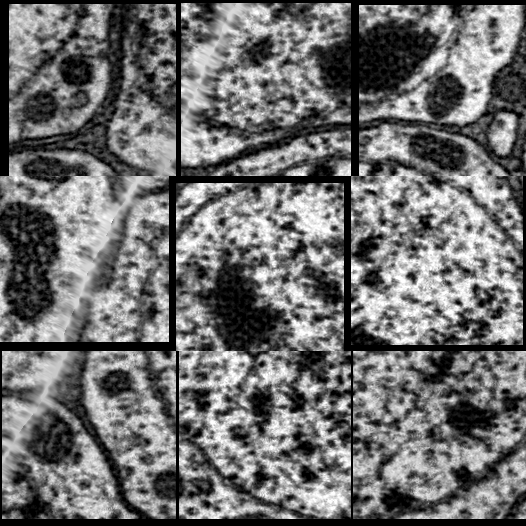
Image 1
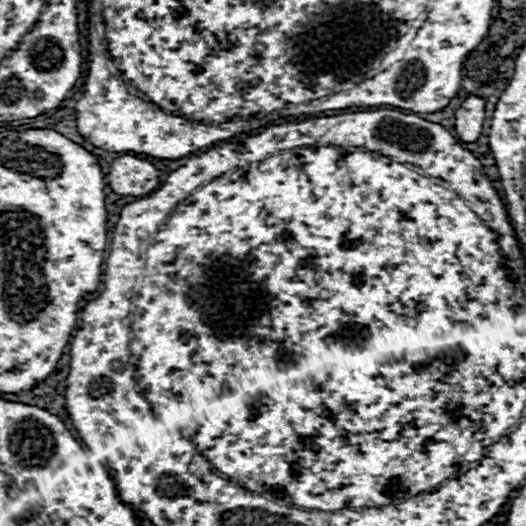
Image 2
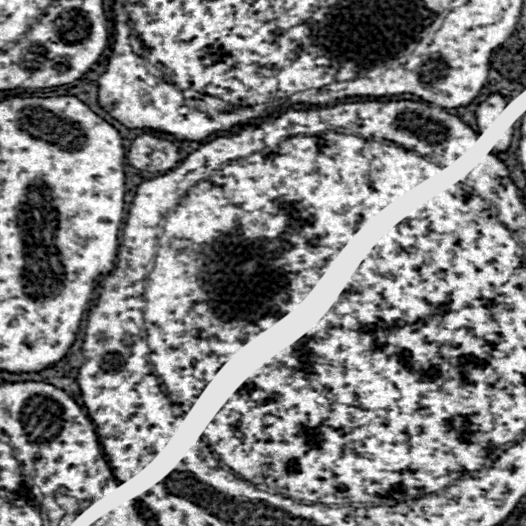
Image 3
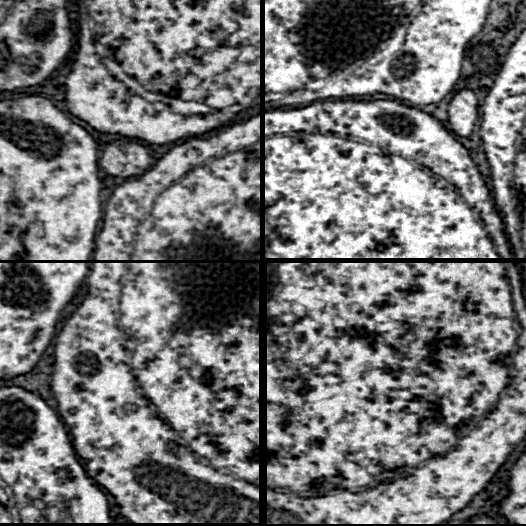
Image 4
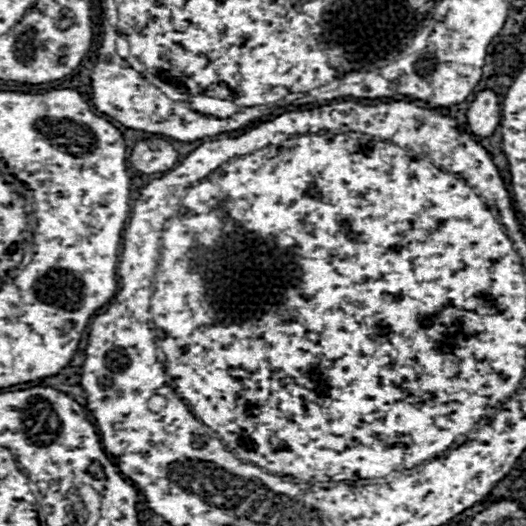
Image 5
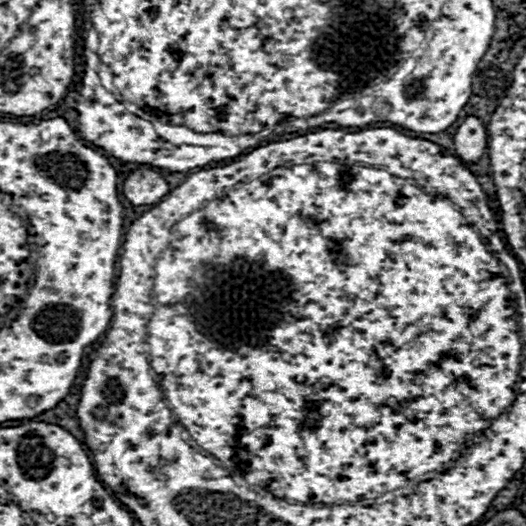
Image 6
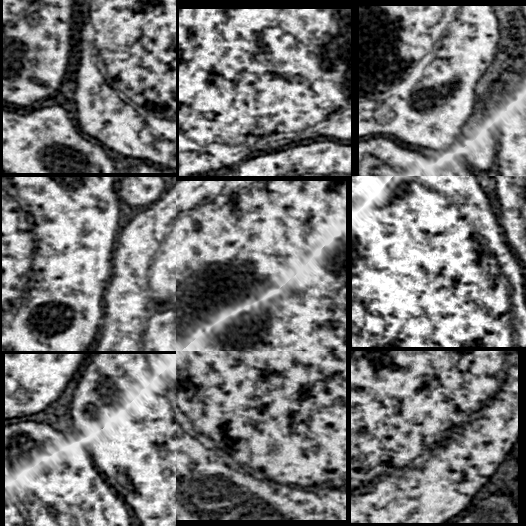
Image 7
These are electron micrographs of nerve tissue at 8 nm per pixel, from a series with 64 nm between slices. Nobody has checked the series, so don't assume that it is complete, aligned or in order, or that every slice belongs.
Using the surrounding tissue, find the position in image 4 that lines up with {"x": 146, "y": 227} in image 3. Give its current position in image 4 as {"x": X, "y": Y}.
{"x": 119, "y": 230}

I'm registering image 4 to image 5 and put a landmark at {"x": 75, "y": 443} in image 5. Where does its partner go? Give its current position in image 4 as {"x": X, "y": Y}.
{"x": 48, "y": 448}

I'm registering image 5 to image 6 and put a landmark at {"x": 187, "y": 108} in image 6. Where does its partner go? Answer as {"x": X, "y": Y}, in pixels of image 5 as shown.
{"x": 201, "y": 80}

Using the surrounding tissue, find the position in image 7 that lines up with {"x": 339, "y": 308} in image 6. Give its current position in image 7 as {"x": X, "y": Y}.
{"x": 332, "y": 307}

